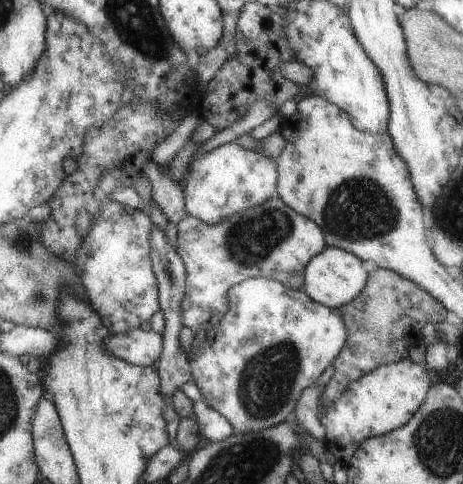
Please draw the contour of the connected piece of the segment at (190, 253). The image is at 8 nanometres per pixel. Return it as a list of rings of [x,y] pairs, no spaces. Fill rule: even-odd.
[[[272,196],[268,201],[263,202],[261,205],[253,206],[252,208],[246,209],[242,213],[233,214],[232,217],[225,218],[224,221],[219,222],[217,225],[207,225],[205,222],[199,221],[198,218],[189,215],[187,218],[183,218],[177,224],[177,253],[181,256],[183,263],[185,264],[185,295],[181,304],[182,322],[183,326],[191,327],[194,331],[198,328],[209,327],[209,322],[212,322],[212,318],[219,316],[222,318],[228,310],[229,290],[242,281],[252,277],[266,277],[274,279],[275,281],[281,282],[284,286],[291,289],[301,289],[303,285],[303,274],[306,265],[310,262],[313,256],[316,256],[319,252],[322,252],[327,247],[324,233],[322,229],[309,218],[303,217],[298,214],[295,210],[292,210],[280,197]]]

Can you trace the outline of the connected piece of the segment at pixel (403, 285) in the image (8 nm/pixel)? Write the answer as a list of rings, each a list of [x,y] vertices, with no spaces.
[[[372,266],[362,292],[337,311],[347,330],[346,344],[332,361],[334,372],[320,395],[318,418],[322,407],[336,402],[351,382],[377,366],[408,359],[409,342],[415,340],[417,331],[426,323],[440,324],[447,313],[446,307],[418,283],[394,271]]]

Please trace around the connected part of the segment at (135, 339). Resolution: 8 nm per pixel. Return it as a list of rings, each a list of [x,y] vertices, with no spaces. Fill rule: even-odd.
[[[132,329],[125,333],[112,333],[105,338],[105,349],[116,358],[133,365],[154,366],[163,351],[162,335],[151,330]]]

